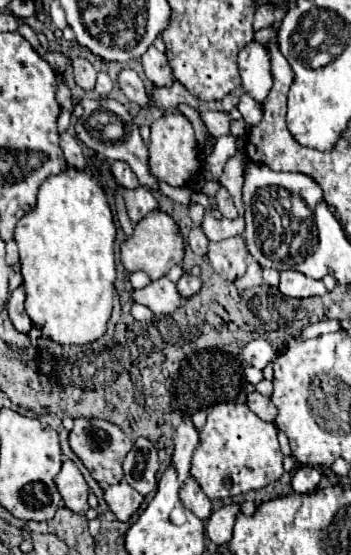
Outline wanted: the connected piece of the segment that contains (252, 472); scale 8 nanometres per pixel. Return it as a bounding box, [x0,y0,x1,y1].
[192,403,284,499]

